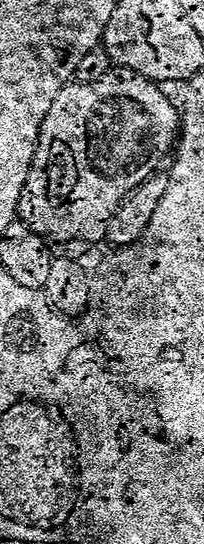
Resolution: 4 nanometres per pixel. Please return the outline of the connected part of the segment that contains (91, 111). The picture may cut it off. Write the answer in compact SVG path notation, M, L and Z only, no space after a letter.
M121 68L111 69L110 72L96 83L67 84L58 93L44 124L38 133L38 146L34 149L34 163L30 165L30 173L26 176L26 192L24 195L24 222L34 233L38 234L47 243L55 242L58 246L71 246L78 250L81 246L86 246L89 242L98 242L107 237L107 226L110 222L112 212L118 209L121 203L132 192L144 184L150 177L157 174L162 165L161 162L166 157L171 157L176 143L180 138L180 114L174 111L174 106L170 103L170 98L165 94L163 87L157 82L150 82L144 76L140 76L131 70Z

